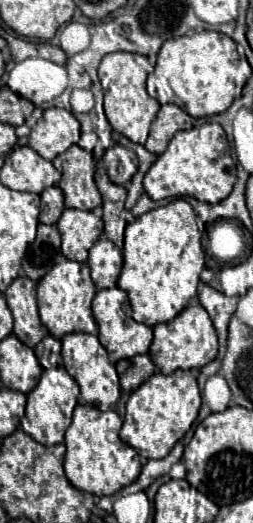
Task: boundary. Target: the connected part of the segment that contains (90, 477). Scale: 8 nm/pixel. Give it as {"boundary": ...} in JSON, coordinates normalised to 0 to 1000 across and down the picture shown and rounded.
{"boundary":[[[308,772],[292,780],[285,811],[261,822],[261,880],[253,899],[292,933],[379,948],[435,948],[522,925],[553,906],[553,872],[530,857],[498,853],[466,826],[482,799],[451,788],[395,788],[372,776]]]}

